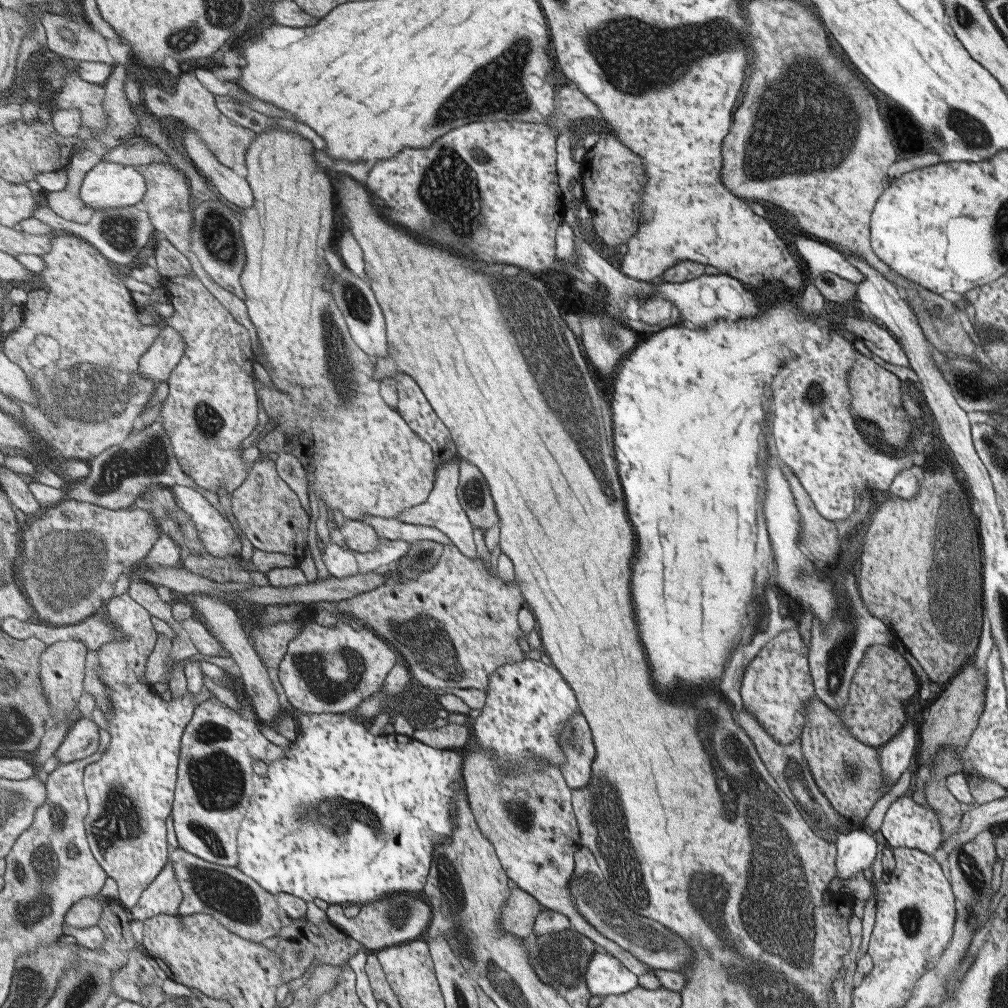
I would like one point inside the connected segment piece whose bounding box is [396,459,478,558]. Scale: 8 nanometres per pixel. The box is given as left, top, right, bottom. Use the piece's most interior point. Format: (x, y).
(442, 510)

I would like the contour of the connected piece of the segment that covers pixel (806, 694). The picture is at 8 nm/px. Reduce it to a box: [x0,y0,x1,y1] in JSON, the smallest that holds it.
[740,630,817,744]

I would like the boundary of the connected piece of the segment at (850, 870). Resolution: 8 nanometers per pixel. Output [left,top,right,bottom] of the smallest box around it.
[835,830,878,878]

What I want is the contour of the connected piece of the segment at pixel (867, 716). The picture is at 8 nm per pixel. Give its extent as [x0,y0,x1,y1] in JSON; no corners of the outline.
[837,644,919,748]

